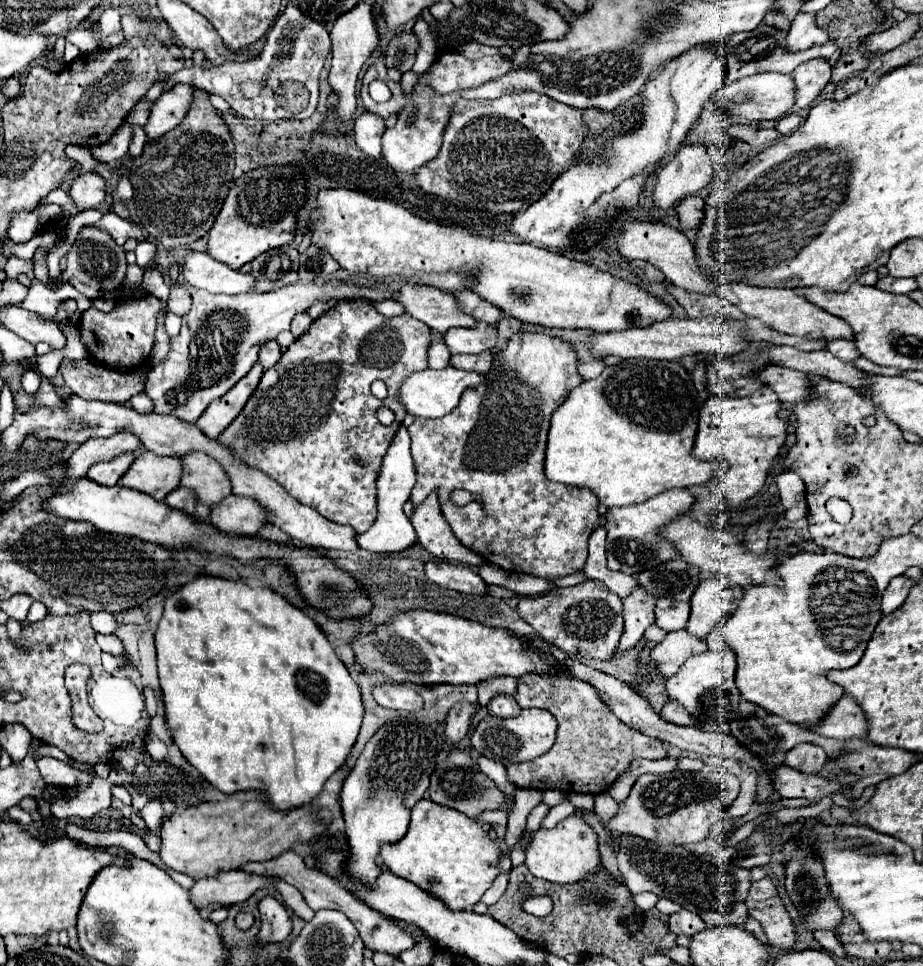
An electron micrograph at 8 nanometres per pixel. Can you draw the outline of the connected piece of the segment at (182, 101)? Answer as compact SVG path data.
M176 84L174 90L164 92L156 104L152 104L150 120L144 126L146 142L156 142L164 132L176 128L186 116L188 104L192 102L192 86Z

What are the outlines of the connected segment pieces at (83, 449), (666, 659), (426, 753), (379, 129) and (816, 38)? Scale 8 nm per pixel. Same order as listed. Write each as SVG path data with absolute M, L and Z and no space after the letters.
M120 432L116 436L110 438L92 438L86 440L66 462L68 464L68 476L72 476L72 480L84 476L84 472L98 462L108 462L114 460L116 456L124 454L124 452L138 452L144 446L140 444L138 436L132 436L130 432Z
M682 628L680 632L668 632L666 638L654 646L652 660L658 662L660 674L670 678L690 656L702 654L706 648L706 640L696 640L696 636Z
M394 718L378 728L376 734L366 742L340 792L342 816L346 822L344 834L350 844L348 858L342 864L346 876L370 888L376 884L382 872L378 858L380 848L384 844L402 840L406 834L410 810L428 790L436 750L438 742L434 730L414 718Z
M364 112L354 126L354 138L356 138L356 146L366 152L368 156L380 156L380 140L382 134L386 130L384 118L372 114L372 112Z
M800 12L788 30L788 50L802 52L812 46L822 46L828 42L828 30L816 26L816 14Z

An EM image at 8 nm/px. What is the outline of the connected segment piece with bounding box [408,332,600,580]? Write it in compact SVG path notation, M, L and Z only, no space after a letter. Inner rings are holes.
M538 332L514 334L494 354L494 364L486 372L484 384L468 388L460 398L460 404L448 416L438 420L414 418L408 428L412 438L412 458L418 472L412 504L416 506L424 502L430 492L436 492L442 514L454 536L486 562L508 572L532 574L548 580L580 572L588 558L588 538L600 526L598 496L590 488L564 486L544 476L544 448L552 412L568 398L570 390L580 384L578 356L568 342ZM454 490L468 490L482 496L482 500L456 506L450 500Z

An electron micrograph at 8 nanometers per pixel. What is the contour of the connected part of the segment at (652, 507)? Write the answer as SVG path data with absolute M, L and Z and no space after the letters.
M668 490L664 494L658 494L642 504L632 504L632 506L622 506L622 508L608 508L606 512L606 530L608 530L608 568L616 572L624 572L630 576L636 576L648 568L656 568L660 562L672 560L678 552L660 536L660 528L664 524L670 524L672 520L684 516L692 504L694 496L690 490Z

